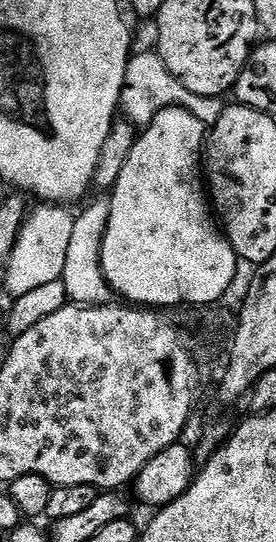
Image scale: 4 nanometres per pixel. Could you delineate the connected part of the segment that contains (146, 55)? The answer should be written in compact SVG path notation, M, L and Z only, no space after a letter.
M136 52L126 67L125 85L120 99L122 114L137 127L144 127L151 123L153 117L171 107L183 107L192 113L205 127L215 124L221 117L224 100L215 96L202 97L192 93L170 73L168 66L159 57L158 52Z

